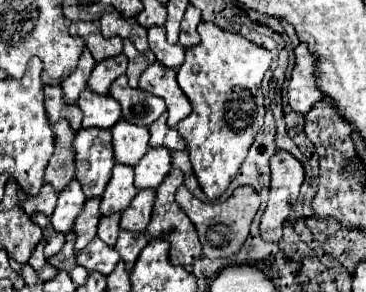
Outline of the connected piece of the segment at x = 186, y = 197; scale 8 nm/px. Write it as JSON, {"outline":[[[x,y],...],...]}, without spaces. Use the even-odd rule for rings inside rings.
{"outline":[[[180,186],[180,190],[176,192],[176,202],[188,214],[192,224],[196,226],[204,256],[206,258],[228,258],[228,256],[236,254],[242,248],[242,244],[246,242],[248,232],[250,232],[250,222],[260,206],[260,196],[250,186],[242,186],[242,188],[236,188],[228,200],[212,204],[212,202],[202,202],[202,200],[194,198],[186,186]]]}

